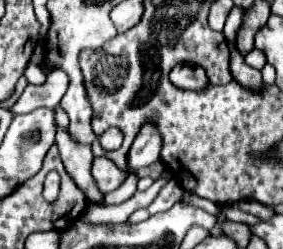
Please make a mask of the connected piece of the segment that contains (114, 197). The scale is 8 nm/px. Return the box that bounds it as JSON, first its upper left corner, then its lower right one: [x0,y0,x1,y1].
[105,172,139,204]

